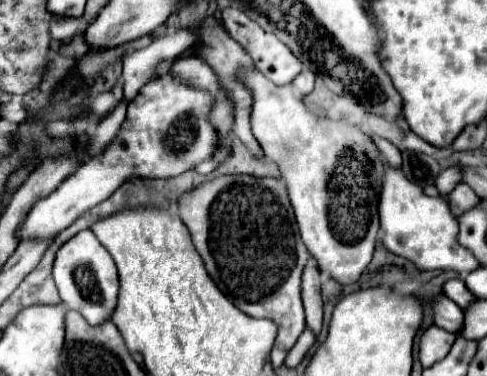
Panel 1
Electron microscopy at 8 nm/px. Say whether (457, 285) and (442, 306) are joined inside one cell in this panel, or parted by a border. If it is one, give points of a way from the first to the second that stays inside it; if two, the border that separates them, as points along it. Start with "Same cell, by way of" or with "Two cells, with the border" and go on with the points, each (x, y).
Two cells, with the border (441, 292), (445, 294), (447, 298), (450, 298), (453, 302), (456, 302), (457, 306), (460, 306), (462, 309), (464, 309)

